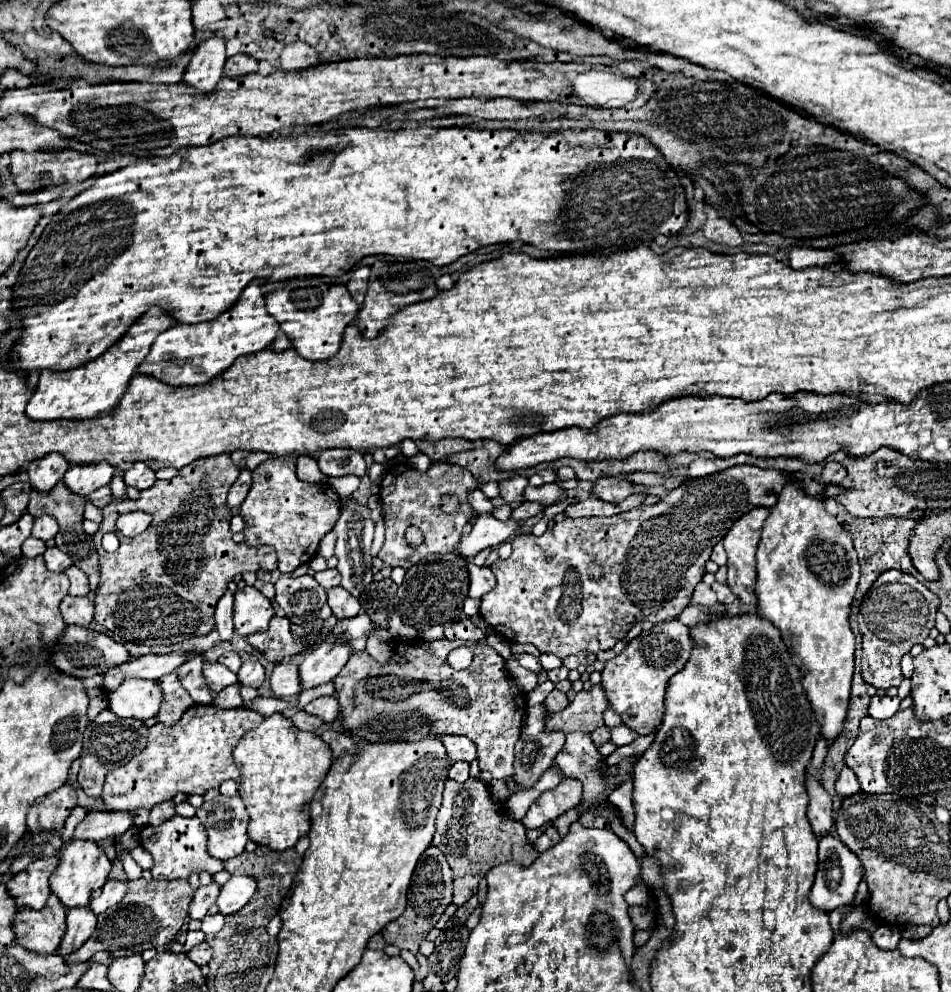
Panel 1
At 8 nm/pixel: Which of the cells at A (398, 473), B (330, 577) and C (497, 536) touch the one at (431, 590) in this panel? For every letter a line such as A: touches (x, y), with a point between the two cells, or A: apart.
A: touches (445, 552)
B: apart
C: touches (462, 555)

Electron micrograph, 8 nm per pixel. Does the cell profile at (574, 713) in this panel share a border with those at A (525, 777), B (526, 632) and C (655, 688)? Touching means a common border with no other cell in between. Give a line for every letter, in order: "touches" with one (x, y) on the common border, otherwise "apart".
A: touches (552, 730)
B: apart
C: touches (605, 695)

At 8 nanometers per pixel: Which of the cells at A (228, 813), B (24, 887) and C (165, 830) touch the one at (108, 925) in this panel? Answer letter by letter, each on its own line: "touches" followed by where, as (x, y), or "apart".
A: apart
B: apart
C: touches (170, 879)

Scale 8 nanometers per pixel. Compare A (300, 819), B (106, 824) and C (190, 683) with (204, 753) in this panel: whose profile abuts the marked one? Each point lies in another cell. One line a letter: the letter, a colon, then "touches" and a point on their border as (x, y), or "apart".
A: touches (237, 744)
B: touches (119, 810)
C: touches (201, 703)

